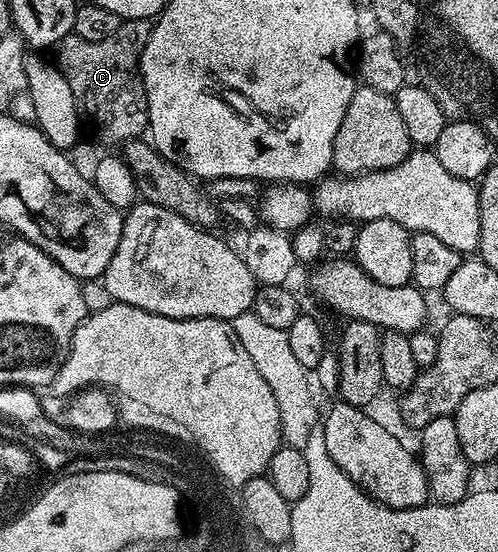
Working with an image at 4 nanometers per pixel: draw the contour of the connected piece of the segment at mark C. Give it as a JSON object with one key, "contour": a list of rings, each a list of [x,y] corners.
{"contour":[[[147,19],[124,20],[109,39],[89,43],[89,39],[68,35],[57,46],[57,64],[65,79],[69,79],[82,120],[95,125],[103,141],[126,143],[142,138],[148,132],[149,111],[139,60],[145,51],[145,43],[149,43],[151,27],[152,22]]]}

